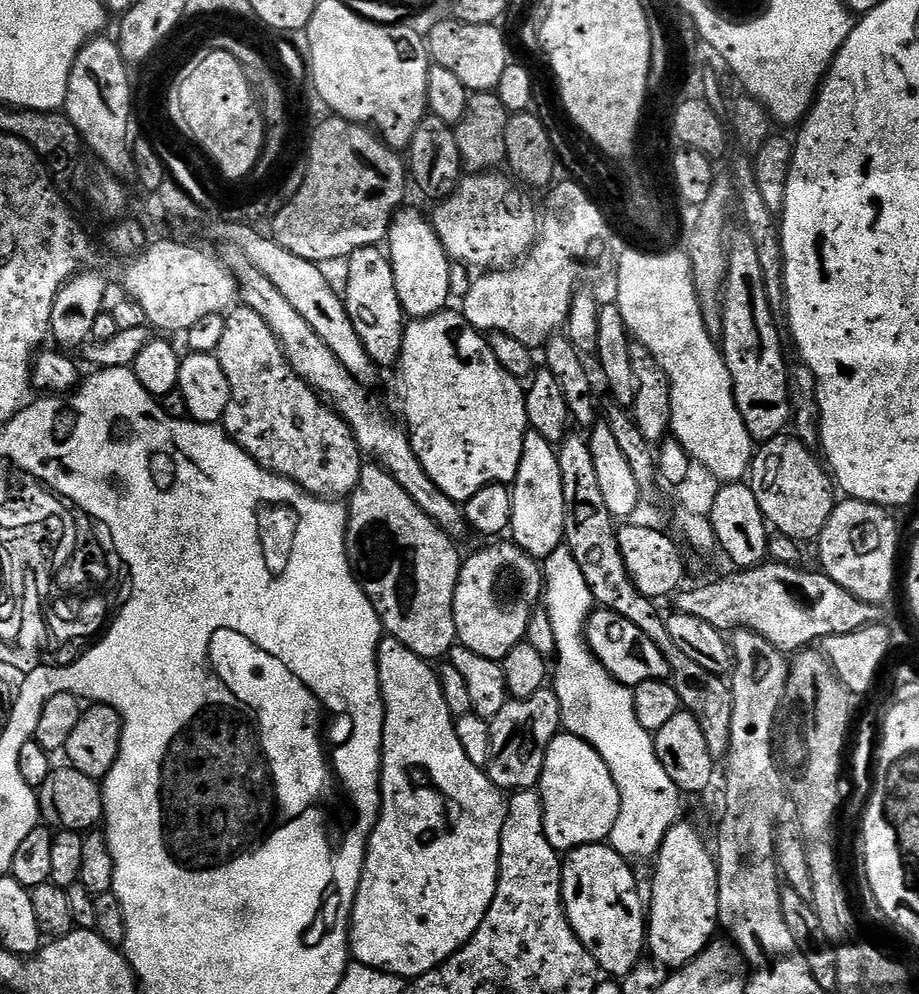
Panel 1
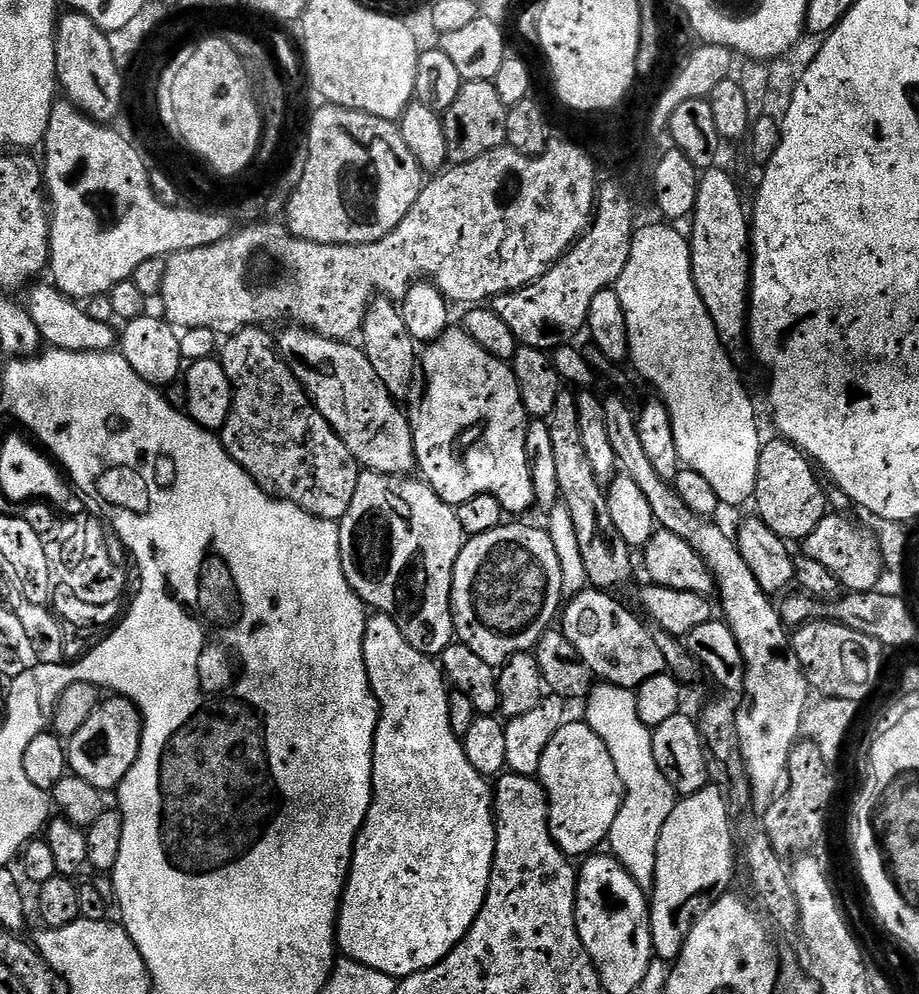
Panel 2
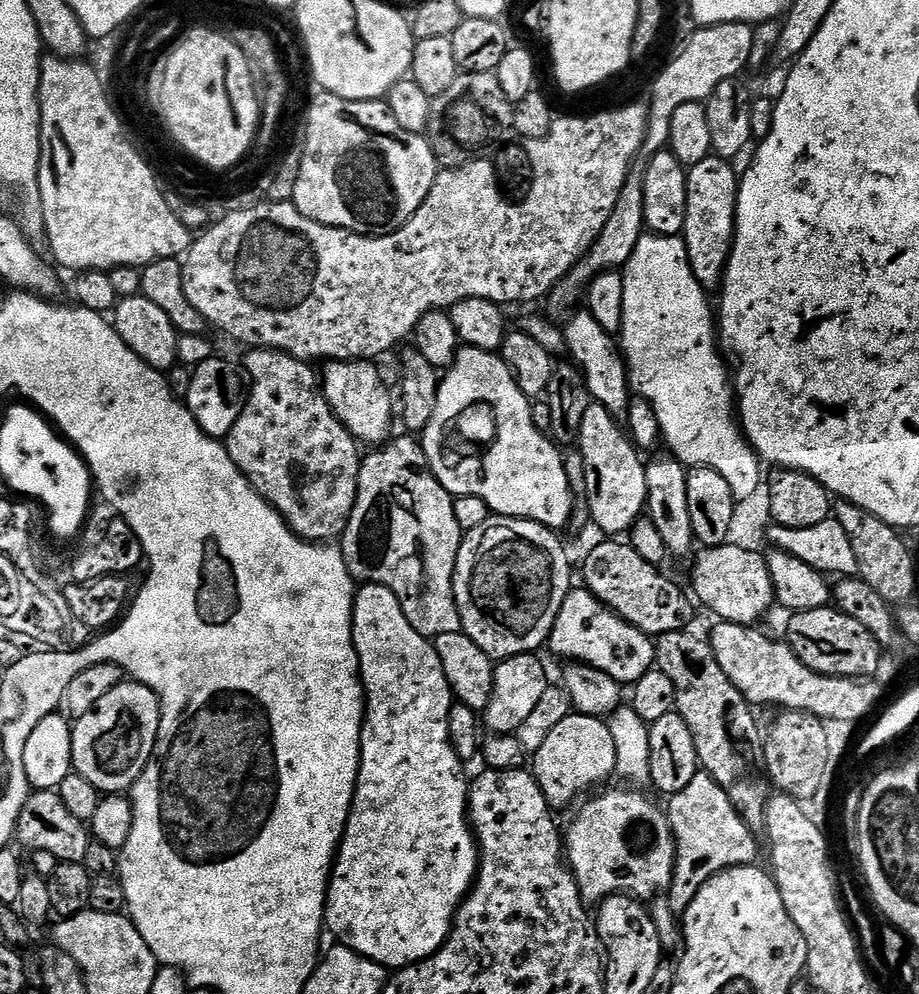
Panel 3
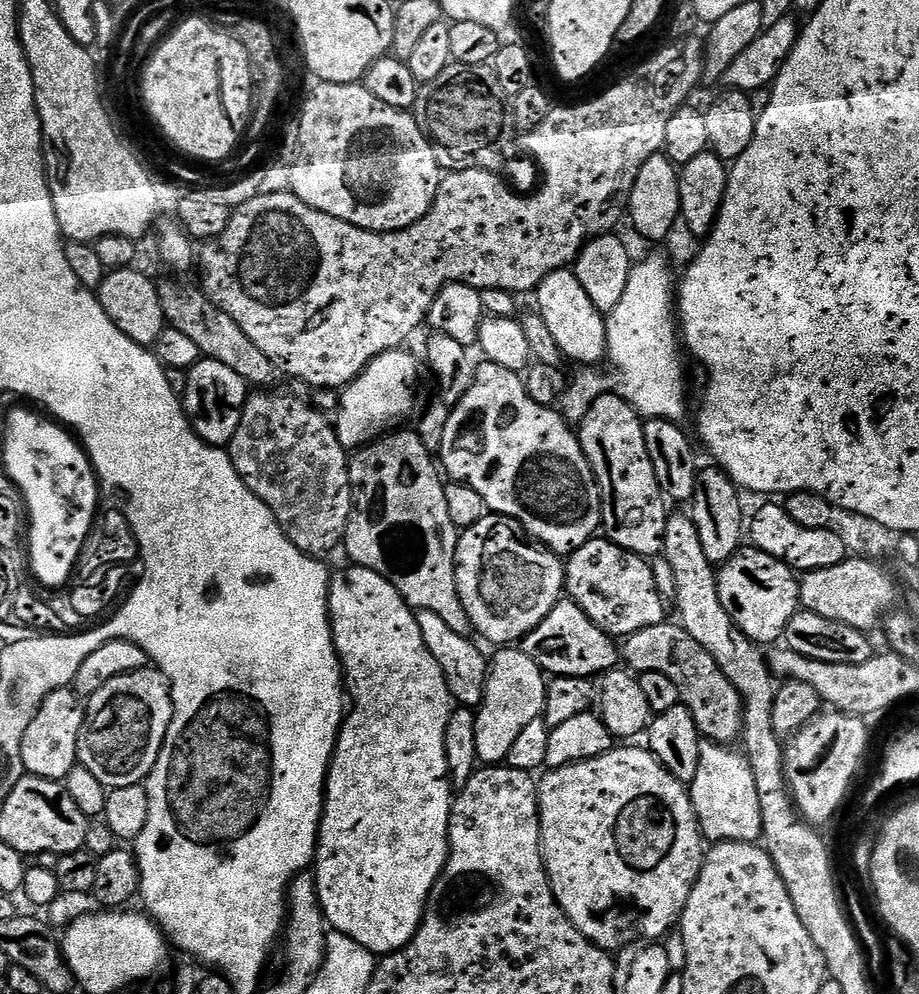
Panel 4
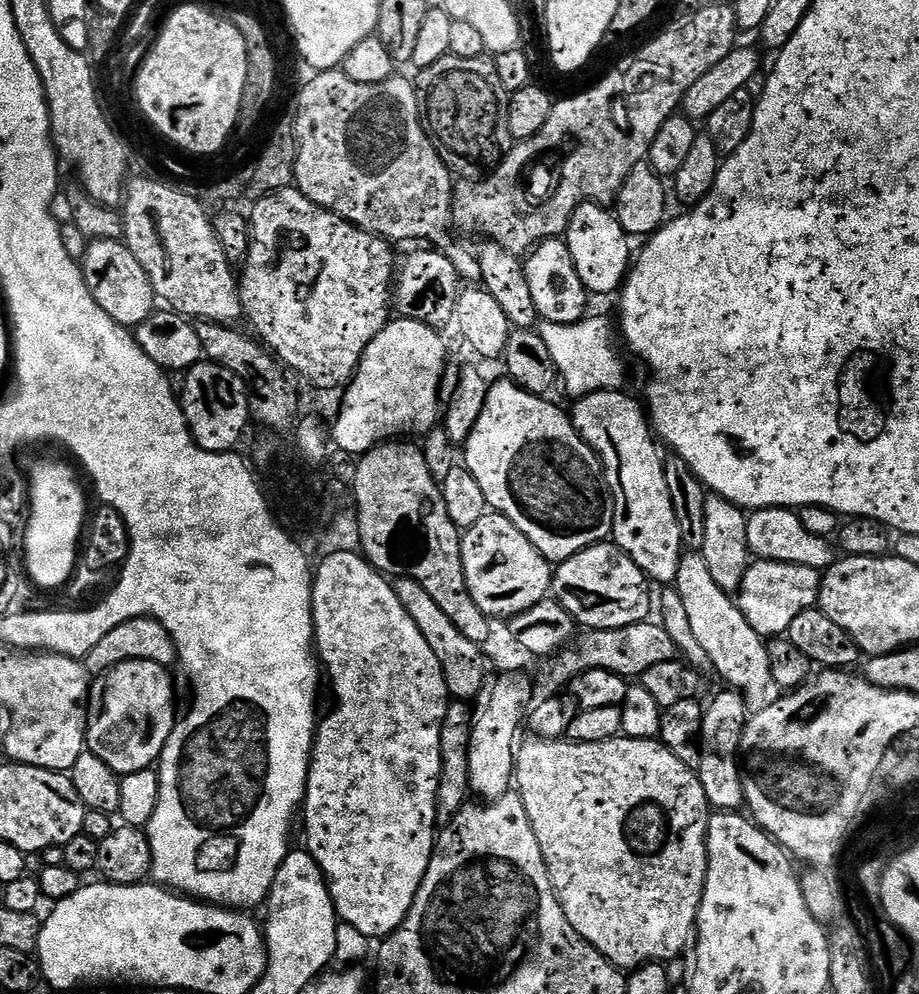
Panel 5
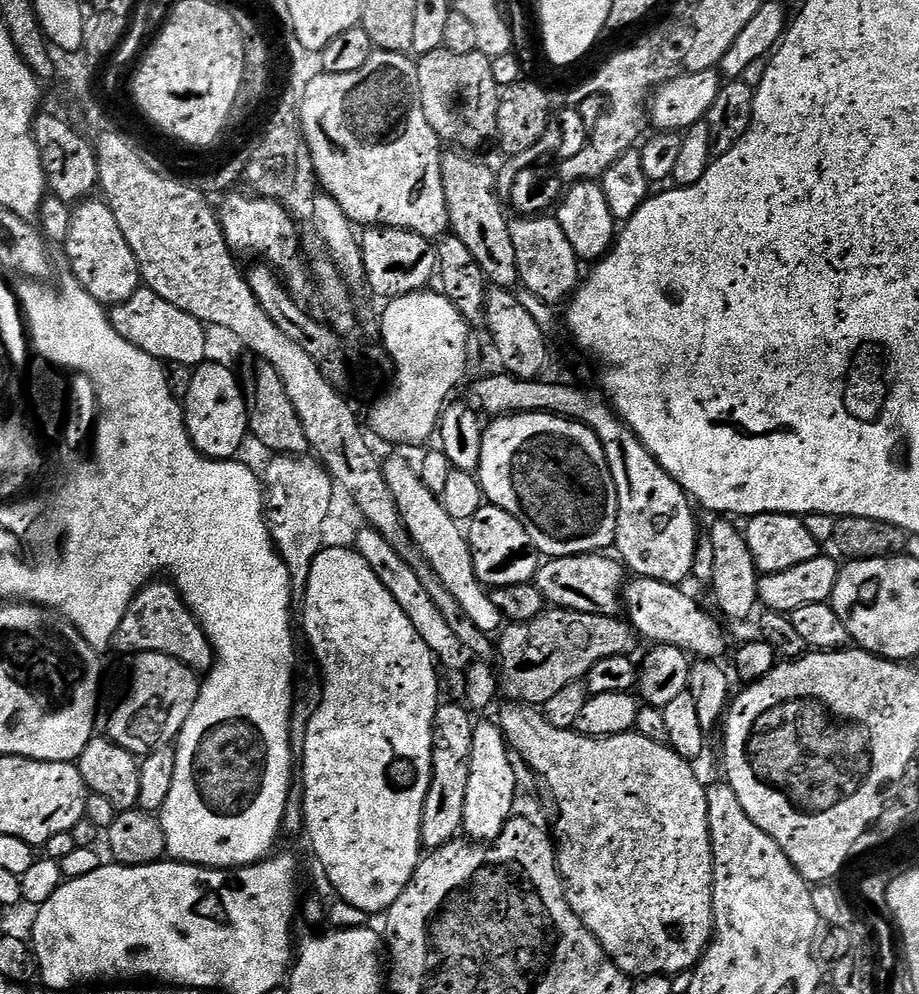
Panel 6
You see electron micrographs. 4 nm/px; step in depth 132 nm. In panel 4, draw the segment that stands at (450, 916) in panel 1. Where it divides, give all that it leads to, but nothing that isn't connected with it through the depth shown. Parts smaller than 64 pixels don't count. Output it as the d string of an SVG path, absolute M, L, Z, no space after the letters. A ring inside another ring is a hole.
M348 566L345 572L335 573L328 591L328 617L332 619L334 646L340 656L340 666L344 670L346 692L351 704L347 709L344 724L340 728L340 737L336 740L336 749L328 767L328 782L324 786L324 816L320 820L320 839L316 842L314 861L316 889L327 927L331 931L346 934L346 938L354 938L354 942L366 946L366 950L383 958L389 956L391 952L405 948L414 938L424 917L424 910L428 907L428 895L432 893L432 887L438 882L448 861L448 827L454 789L452 781L448 779L446 722L450 722L454 701L446 686L442 666L438 666L434 654L430 654L426 641L422 638L422 630L418 630L416 612L409 608L408 603L398 594L396 587L386 578L374 574L374 570L359 566Z

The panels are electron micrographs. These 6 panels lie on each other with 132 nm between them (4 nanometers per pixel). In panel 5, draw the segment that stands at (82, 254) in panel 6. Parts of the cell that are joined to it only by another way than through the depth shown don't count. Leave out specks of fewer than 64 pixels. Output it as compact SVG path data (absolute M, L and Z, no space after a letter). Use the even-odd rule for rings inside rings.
M93 240L82 261L84 281L98 306L122 327L134 330L158 308L158 297L146 270L129 250L124 240Z

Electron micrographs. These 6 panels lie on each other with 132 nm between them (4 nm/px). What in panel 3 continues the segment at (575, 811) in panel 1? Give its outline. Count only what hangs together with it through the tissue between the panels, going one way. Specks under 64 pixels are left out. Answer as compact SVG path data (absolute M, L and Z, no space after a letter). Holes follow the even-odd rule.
M573 714L562 718L546 742L534 753L536 768L534 775L540 784L544 797L553 809L559 810L571 802L575 796L583 797L591 793L595 784L608 780L616 772L616 751L614 734L610 734L607 723L599 716ZM589 791L589 792L588 792ZM583 792L588 792L584 793Z

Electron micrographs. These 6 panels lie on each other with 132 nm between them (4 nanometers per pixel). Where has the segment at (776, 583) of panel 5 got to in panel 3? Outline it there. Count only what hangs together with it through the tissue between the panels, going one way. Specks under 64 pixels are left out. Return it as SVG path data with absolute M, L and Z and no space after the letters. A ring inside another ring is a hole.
M727 543L697 551L692 562L691 591L695 599L699 603L701 600L721 621L752 626L767 614L768 607L773 607L770 570L767 559L760 552L740 550Z

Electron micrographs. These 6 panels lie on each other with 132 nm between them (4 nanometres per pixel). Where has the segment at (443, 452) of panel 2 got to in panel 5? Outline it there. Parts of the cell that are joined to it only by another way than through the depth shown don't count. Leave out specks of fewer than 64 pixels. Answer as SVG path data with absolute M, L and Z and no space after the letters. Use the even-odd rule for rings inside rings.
M503 379L489 387L486 402L482 406L482 414L478 414L478 422L474 422L474 430L462 446L463 467L468 468L470 474L474 474L478 486L482 486L482 494L486 494L489 509L510 518L510 522L514 522L514 526L518 526L518 530L522 530L522 534L526 534L526 538L530 538L532 545L550 562L568 560L574 554L578 554L590 546L605 543L611 537L614 526L614 502L612 492L608 488L608 480L604 477L604 467L596 451L578 434L578 430L572 424L571 415L567 411L563 412L558 405L551 404L544 396L536 396L525 388L519 388L512 379Z

